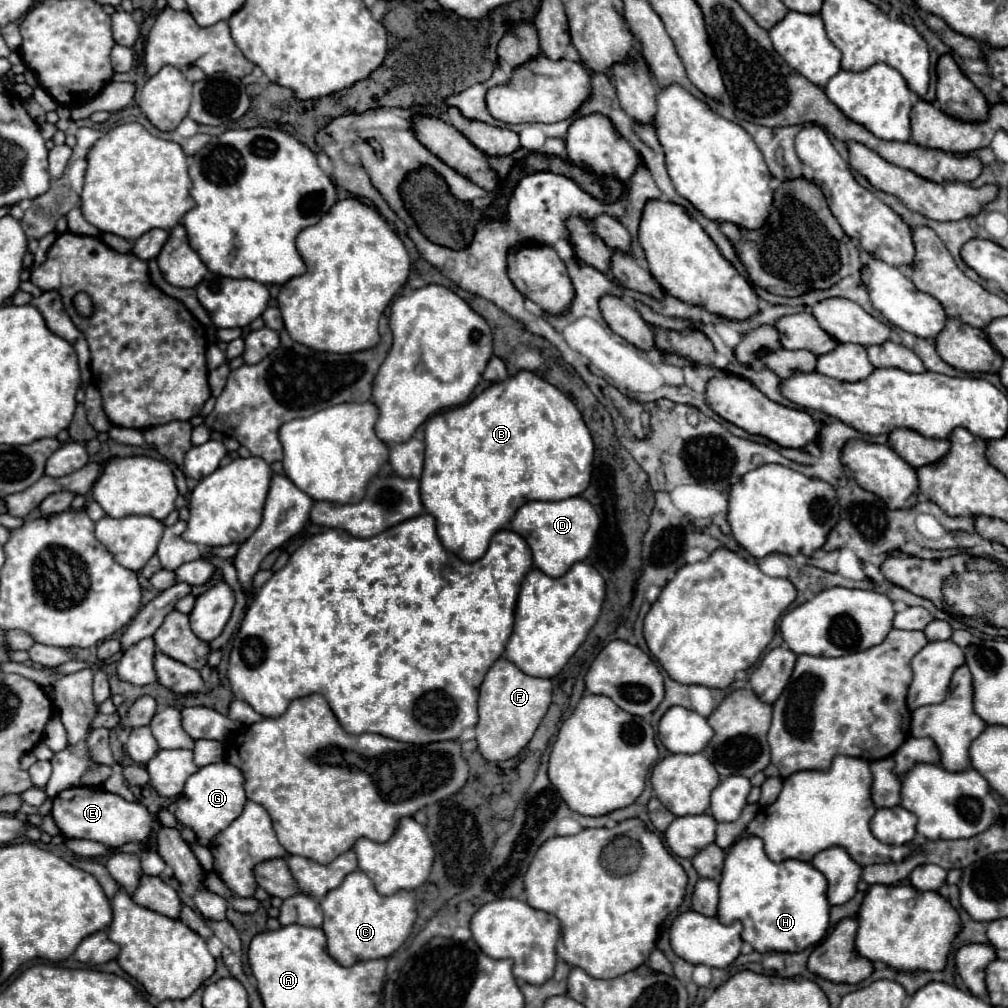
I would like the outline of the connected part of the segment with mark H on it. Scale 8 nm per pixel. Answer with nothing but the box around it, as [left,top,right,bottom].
[718,836,830,952]

